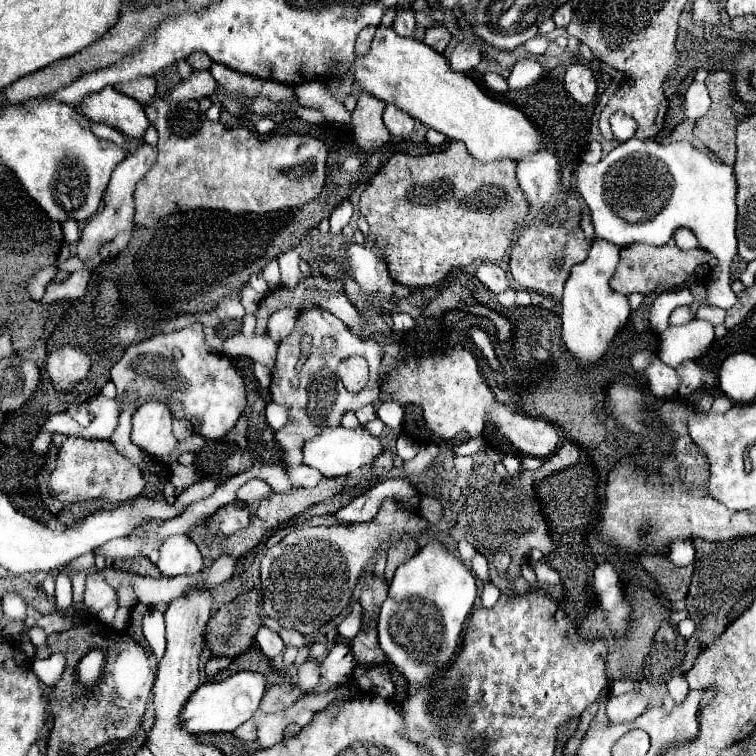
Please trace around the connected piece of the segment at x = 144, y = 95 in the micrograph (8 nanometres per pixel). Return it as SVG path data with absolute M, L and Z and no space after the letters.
M141 76L141 78L135 78L131 82L117 84L115 88L119 88L123 94L135 98L137 102L147 104L155 96L155 86L157 86L157 82L153 76Z

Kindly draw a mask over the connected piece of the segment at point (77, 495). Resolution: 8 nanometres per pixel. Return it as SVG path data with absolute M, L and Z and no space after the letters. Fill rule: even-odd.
M67 438L59 450L57 466L49 478L51 498L63 504L85 502L93 498L107 498L113 504L135 500L145 488L141 470L121 456L111 442L107 440L85 440L85 438Z

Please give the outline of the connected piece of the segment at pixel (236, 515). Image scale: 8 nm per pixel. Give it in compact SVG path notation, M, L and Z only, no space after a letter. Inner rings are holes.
M235 500L233 504L219 508L219 514L213 514L217 518L209 520L209 526L217 534L233 534L233 532L237 532L249 524L249 508L241 500Z

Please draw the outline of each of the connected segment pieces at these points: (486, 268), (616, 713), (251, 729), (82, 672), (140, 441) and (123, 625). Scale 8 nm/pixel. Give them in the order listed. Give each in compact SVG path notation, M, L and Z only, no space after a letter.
M481 264L477 270L475 270L475 278L487 286L491 292L499 294L503 290L509 288L509 282L507 282L507 272L497 266L497 264Z
M627 692L615 696L607 704L607 718L611 722L629 722L647 710L647 698L639 692Z
M247 720L247 722L241 724L241 728L237 728L233 734L235 734L239 740L243 740L243 742L257 740L257 724L255 724L255 720Z
M91 650L83 662L79 662L77 666L77 674L79 674L79 680L87 686L93 686L97 680L99 680L99 674L101 674L101 668L103 668L103 652L101 650Z
M147 402L133 414L131 440L153 458L169 462L169 456L177 450L177 440L171 436L171 412L161 402Z
M117 608L115 618L111 622L111 628L115 632L125 632L127 630L127 624L129 624L129 608Z

